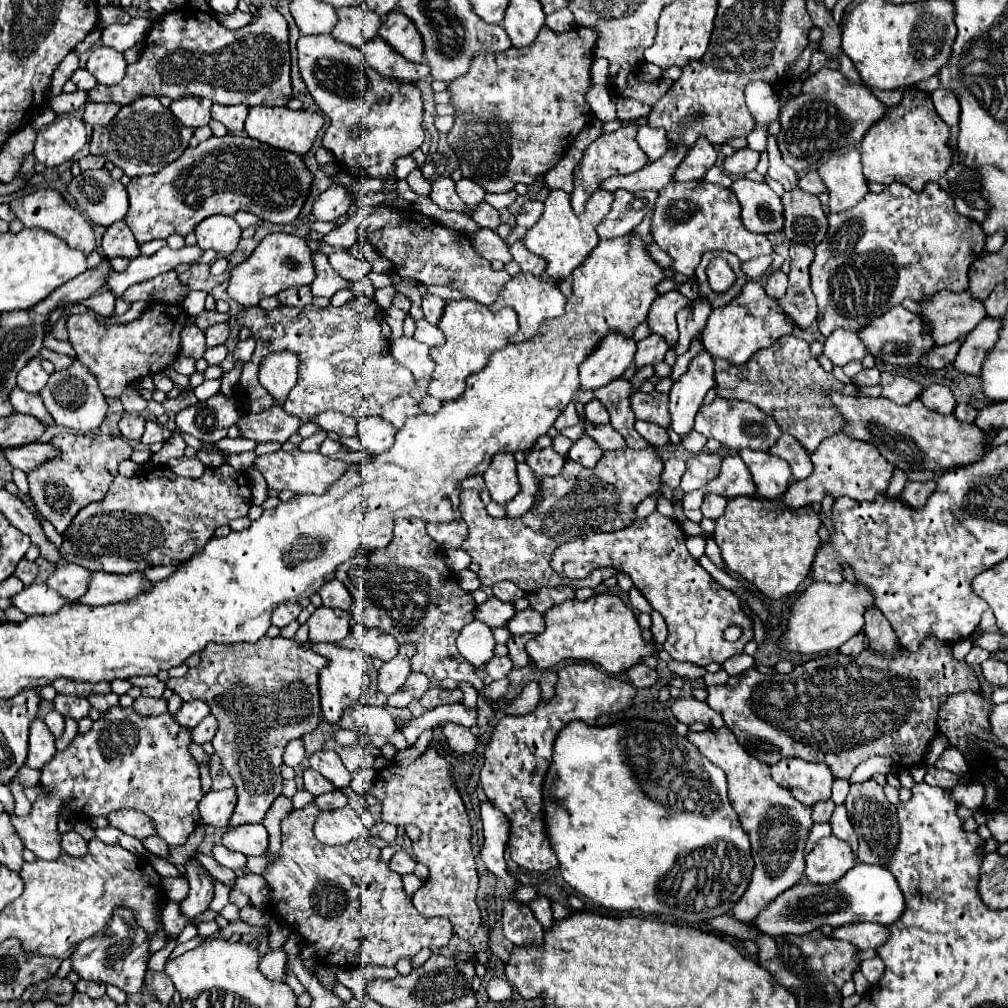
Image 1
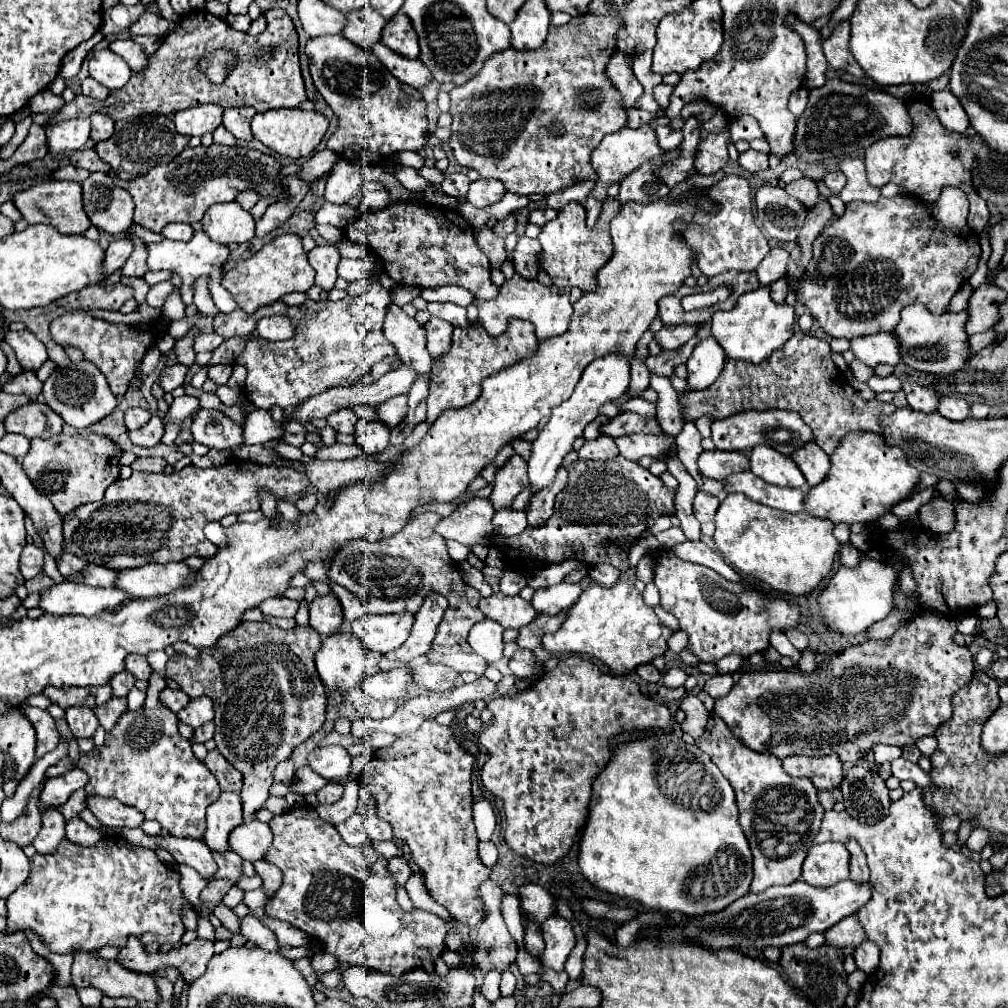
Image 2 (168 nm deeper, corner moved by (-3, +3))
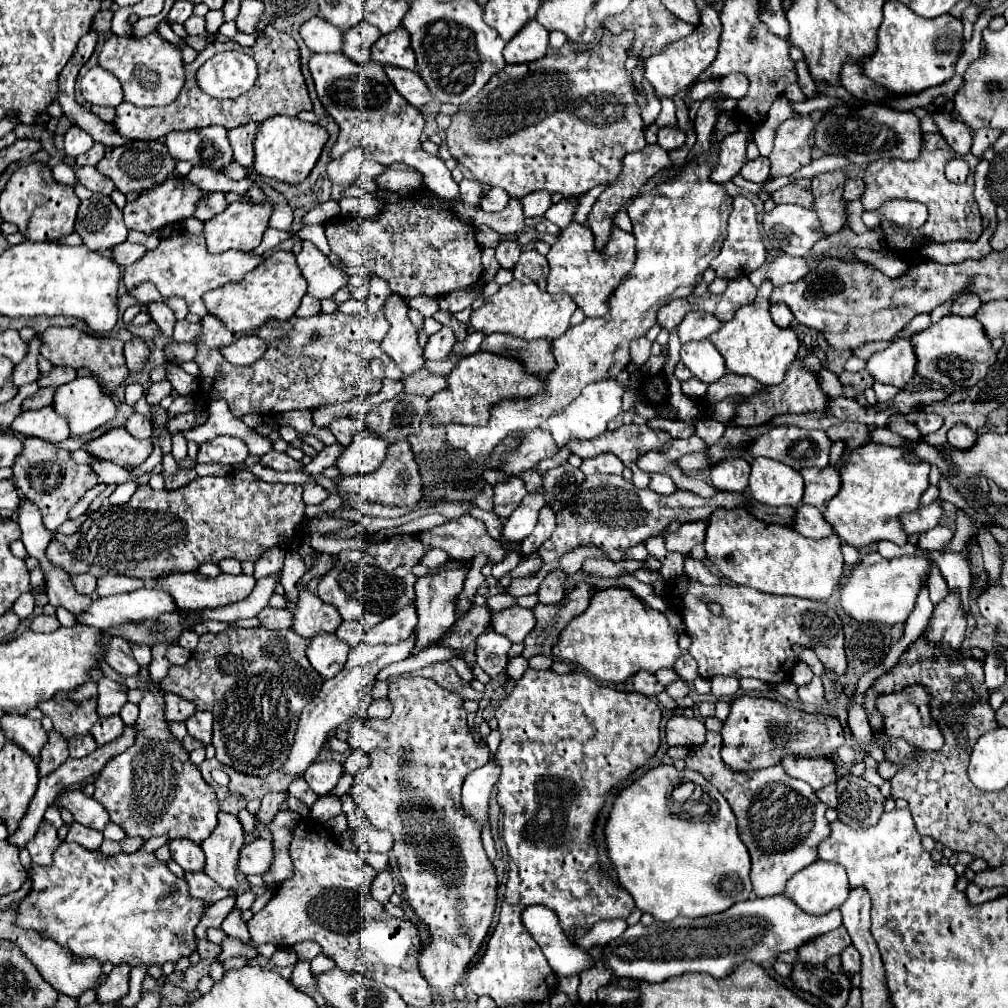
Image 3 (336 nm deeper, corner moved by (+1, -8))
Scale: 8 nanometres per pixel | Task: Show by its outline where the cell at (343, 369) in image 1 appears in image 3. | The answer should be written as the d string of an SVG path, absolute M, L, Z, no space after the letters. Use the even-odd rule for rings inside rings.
M318 312L310 318L294 316L288 320L268 320L254 332L266 342L266 354L250 366L228 366L226 358L220 354L220 348L234 344L240 334L226 330L216 318L204 316L202 330L196 340L196 364L200 368L198 398L204 398L206 402L226 400L230 412L236 418L242 418L244 414L282 414L370 396L382 388L382 380L372 378L368 372L370 358L382 360L386 378L404 378L396 362L380 350L380 342L386 332L388 320L382 312L362 312L354 316L342 312Z

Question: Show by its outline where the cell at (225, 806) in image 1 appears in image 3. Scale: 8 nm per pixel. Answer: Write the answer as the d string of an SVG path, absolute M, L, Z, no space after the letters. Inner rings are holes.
M218 814L218 826L214 832L200 844L206 854L204 874L218 882L226 890L238 888L236 876L236 858L244 846L244 830L240 820L234 814Z

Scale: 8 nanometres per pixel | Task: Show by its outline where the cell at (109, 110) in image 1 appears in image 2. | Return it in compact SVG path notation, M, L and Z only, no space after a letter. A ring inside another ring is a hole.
M96 113L90 117L92 121L92 139L98 143L98 141L104 141L108 139L112 133L114 133L114 119L108 119L104 113Z

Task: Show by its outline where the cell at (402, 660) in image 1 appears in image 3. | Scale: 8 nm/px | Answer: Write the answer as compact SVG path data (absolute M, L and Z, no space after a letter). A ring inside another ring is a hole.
M446 568L446 570L438 570L436 574L428 574L416 580L416 612L418 612L418 642L414 650L426 648L428 644L436 642L436 638L442 638L450 626L456 622L454 616L454 602L458 598L458 594L462 592L464 586L464 578L466 578L466 568Z

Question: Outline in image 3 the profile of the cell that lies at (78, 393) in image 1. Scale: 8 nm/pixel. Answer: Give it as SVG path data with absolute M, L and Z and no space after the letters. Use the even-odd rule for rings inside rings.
M94 378L62 384L54 396L54 410L68 420L72 434L88 434L116 416L116 406Z

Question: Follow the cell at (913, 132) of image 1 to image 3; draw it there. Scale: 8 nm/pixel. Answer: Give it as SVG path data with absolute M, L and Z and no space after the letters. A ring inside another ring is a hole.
M924 134L922 142L922 152L918 160L904 162L904 160L876 160L868 166L864 174L866 190L862 194L862 204L864 210L878 210L882 204L888 200L916 200L922 202L930 208L930 218L926 220L924 226L916 230L904 230L902 226L896 224L880 224L884 228L884 244L888 246L886 250L890 252L912 252L924 242L936 242L936 244L948 244L948 242L958 242L958 240L968 240L974 242L980 238L984 226L982 226L982 216L978 210L978 204L974 200L974 170L980 160L992 160L994 150L988 148L982 156L966 156L966 162L970 166L968 180L964 184L954 184L944 176L944 166L948 160L958 158L958 154L948 146L944 136L940 134Z

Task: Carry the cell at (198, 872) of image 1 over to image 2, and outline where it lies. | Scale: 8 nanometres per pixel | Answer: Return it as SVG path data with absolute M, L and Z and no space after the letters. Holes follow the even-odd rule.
M162 837L162 849L168 849L180 865L188 865L200 873L204 881L212 881L216 875L216 861L208 845L198 839Z

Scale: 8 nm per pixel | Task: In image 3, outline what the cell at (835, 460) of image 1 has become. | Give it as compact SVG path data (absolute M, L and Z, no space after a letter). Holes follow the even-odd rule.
M868 442L856 448L850 462L840 470L842 488L824 506L822 514L832 522L834 534L854 548L862 548L862 540L868 544L888 540L902 546L907 543L907 535L902 529L900 514L920 506L920 498L930 486L928 474L930 466L924 462L908 462L904 448Z

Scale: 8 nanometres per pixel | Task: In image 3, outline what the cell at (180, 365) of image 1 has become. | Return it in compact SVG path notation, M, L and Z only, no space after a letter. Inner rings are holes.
M162 380L162 382L150 384L150 388L146 390L146 400L148 400L150 406L156 406L156 404L160 404L160 400L166 398L170 392L172 392L172 384L170 384L168 380Z

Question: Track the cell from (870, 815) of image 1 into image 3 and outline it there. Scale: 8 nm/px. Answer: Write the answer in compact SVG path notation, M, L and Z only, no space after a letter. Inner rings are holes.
M842 776L838 778L838 820L848 824L850 828L868 828L880 820L884 812L884 796L882 792L862 780L860 776Z

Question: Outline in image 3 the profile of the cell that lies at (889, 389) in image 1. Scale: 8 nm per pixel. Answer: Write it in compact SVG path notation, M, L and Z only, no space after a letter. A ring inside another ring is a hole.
M918 412L918 414L916 414L916 426L918 426L918 430L920 430L924 436L930 434L930 432L936 432L938 428L942 428L942 424L944 424L942 416L938 416L938 414L934 414L934 412L930 412L930 414Z

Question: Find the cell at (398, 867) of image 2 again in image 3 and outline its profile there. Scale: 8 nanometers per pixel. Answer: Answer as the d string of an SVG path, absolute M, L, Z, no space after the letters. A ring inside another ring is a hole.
M380 872L372 884L372 896L380 902L386 904L390 900L394 892L394 884L392 884L392 876L388 872Z

